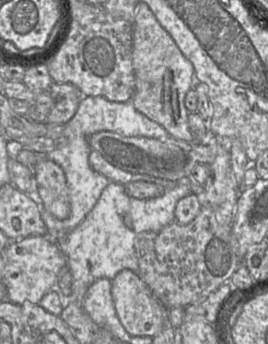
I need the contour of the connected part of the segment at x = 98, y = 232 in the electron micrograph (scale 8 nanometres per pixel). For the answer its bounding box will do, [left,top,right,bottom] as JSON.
[29,96,191,302]

